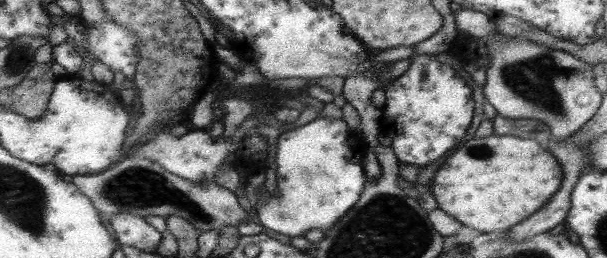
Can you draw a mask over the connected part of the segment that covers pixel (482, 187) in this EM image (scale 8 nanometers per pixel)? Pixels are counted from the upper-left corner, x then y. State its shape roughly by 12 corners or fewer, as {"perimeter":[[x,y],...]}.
{"perimeter":[[473,139],[437,167],[441,210],[507,231],[559,191],[533,139]]}

